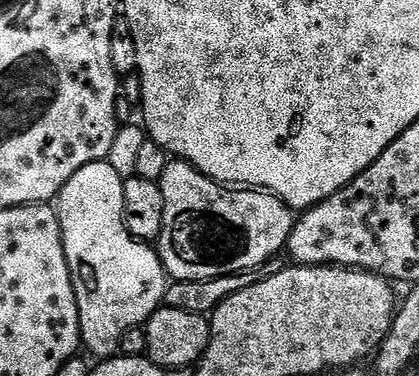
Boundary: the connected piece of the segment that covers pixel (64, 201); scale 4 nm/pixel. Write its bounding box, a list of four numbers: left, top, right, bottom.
[54,160,170,358]

